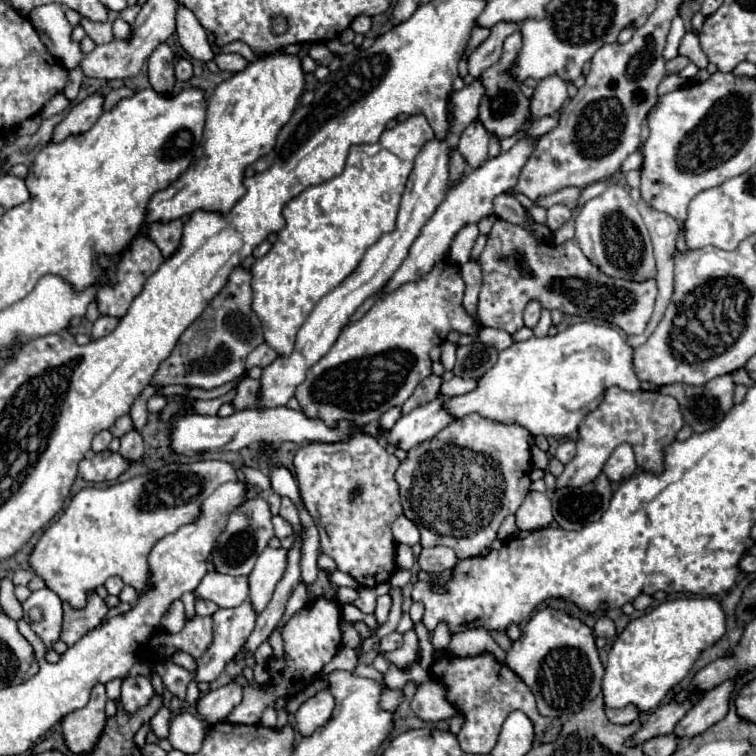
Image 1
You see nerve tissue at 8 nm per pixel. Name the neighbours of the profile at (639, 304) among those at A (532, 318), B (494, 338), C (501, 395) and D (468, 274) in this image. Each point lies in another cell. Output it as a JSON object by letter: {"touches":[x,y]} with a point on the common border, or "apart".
{"A":{"touches":[526,305]},"B":{"touches":[498,328]},"C":{"touches":[604,324]},"D":{"touches":[480,287]}}

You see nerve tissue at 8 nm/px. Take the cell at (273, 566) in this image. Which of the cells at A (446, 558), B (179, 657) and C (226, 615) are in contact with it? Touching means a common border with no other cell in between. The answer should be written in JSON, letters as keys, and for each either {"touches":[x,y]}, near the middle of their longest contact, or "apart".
{"A":"apart","B":"apart","C":{"touches":[252,606]}}

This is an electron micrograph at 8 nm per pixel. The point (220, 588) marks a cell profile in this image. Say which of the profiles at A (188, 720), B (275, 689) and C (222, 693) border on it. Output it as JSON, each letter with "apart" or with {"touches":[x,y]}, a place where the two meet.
{"A":"apart","B":"apart","C":"apart"}

